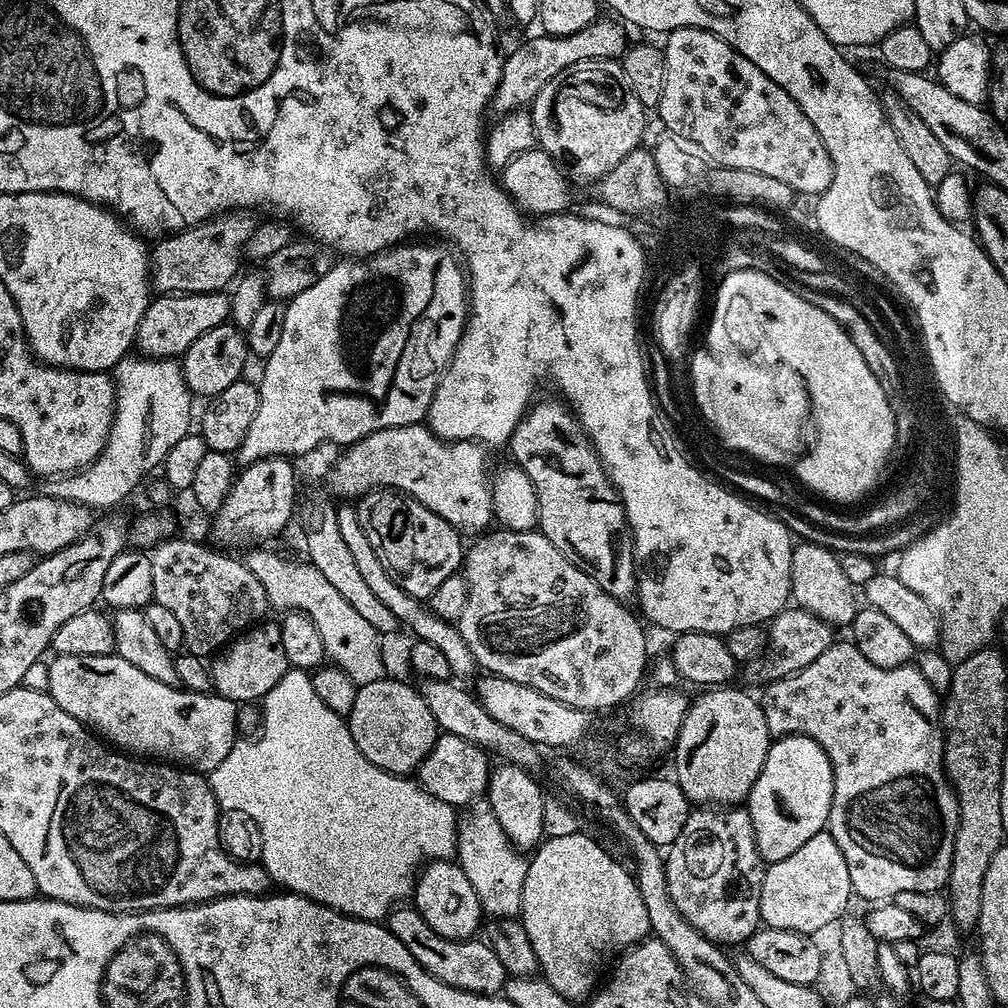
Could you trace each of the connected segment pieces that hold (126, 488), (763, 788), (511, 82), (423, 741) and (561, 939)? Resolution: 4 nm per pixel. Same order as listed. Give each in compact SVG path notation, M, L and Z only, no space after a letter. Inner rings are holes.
M129 354L124 356L117 362L114 369L114 379L116 381L116 409L114 410L114 418L112 419L112 425L110 426L110 434L106 438L106 446L102 450L100 457L96 459L93 464L89 464L87 468L81 468L79 472L75 474L69 474L66 476L57 476L47 481L48 488L46 488L47 495L52 496L56 500L65 500L66 502L74 502L75 504L81 504L87 508L93 510L99 510L99 508L108 508L104 510L112 510L115 504L120 504L136 487L143 485L145 481L149 479L163 465L166 454L170 454L170 446L174 446L174 442L178 442L178 438L189 435L191 426L194 424L194 412L192 416L192 400L194 401L193 393L188 391L188 383L184 377L184 369L175 359L170 360L150 360L147 356L139 354Z
M781 736L773 739L768 745L766 762L762 774L754 782L752 792L746 801L750 814L750 822L754 822L754 838L758 846L758 854L768 864L782 862L782 858L790 858L798 846L802 846L814 834L825 831L830 814L830 806L834 798L834 774L830 758L809 736Z
M597 18L592 24L569 36L539 34L533 40L518 45L509 56L507 53L503 57L504 69L496 93L492 96L491 111L505 114L527 109L538 90L542 90L542 86L546 86L550 78L562 74L562 70L566 70L571 64L577 64L579 60L611 60L623 56L624 51L630 47L630 39L624 33L625 25L612 20Z
M385 678L357 687L354 706L348 711L346 723L352 740L374 766L396 776L408 776L419 769L430 754L438 735L438 727L419 687Z
M584 832L550 836L531 853L526 882L522 886L522 906L518 918L526 926L534 954L538 954L542 979L550 982L550 986L554 986L562 998L584 1002L596 991L605 971L604 963L632 945L639 944L649 935L650 914L646 914L646 902L642 902L635 875L629 869L627 872L594 837Z

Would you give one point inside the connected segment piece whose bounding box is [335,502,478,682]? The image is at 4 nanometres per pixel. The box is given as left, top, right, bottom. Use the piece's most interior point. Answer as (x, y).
(412, 611)

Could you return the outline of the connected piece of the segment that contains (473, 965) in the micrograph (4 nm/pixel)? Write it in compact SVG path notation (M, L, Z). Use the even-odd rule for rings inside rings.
M412 906L393 908L386 917L386 926L390 930L390 934L394 934L398 938L398 942L402 942L402 946L406 946L406 950L410 950L410 954L414 954L414 962L418 962L418 966L425 968L434 978L446 982L446 986L454 986L458 990L466 990L483 996L503 993L504 984L510 977L507 970L502 966L498 954L494 954L492 947L483 939L451 940L450 938L442 938L442 934L434 934L434 930L430 930L430 926L426 926L422 914Z

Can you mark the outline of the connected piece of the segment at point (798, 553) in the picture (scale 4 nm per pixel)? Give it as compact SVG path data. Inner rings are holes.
M800 542L792 549L792 561L790 562L790 578L792 579L791 599L799 607L806 609L810 614L822 618L833 626L851 625L856 617L858 592L849 578L846 578L840 565L840 556L817 544Z

